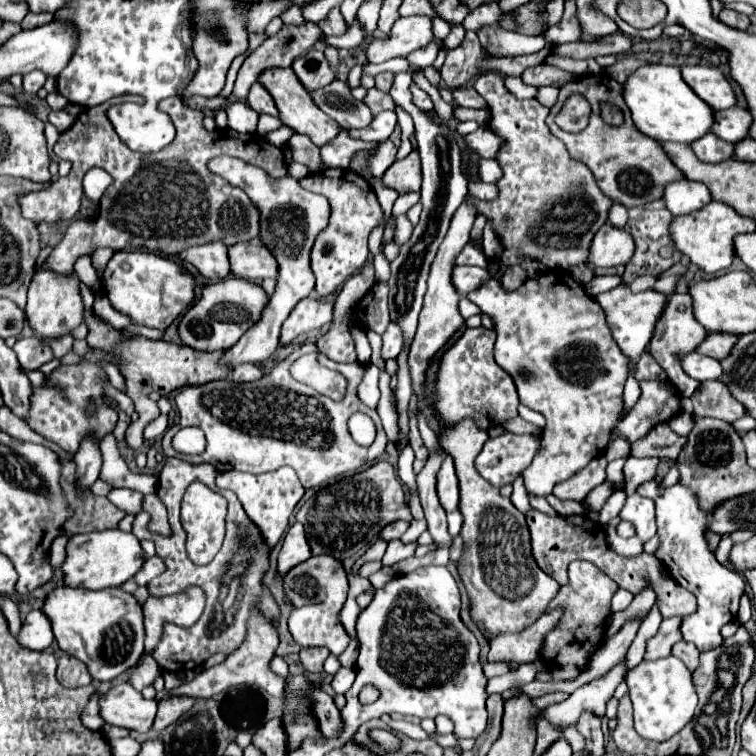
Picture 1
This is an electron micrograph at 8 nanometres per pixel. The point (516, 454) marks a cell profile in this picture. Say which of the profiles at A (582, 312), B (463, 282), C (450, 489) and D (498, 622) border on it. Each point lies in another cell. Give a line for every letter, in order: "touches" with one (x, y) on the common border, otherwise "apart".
A: touches (536, 453)
B: apart
C: apart
D: touches (478, 471)

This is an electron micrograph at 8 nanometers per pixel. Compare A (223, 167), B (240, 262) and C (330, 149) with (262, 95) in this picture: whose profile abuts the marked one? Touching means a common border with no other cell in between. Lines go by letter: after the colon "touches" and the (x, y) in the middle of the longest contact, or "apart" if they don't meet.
A: apart
B: apart
C: apart

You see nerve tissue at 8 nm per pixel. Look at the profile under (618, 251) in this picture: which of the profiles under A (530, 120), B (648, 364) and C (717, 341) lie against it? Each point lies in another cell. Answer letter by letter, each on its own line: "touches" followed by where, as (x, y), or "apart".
A: touches (592, 240)
B: apart
C: apart

